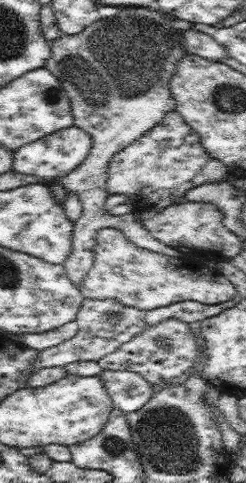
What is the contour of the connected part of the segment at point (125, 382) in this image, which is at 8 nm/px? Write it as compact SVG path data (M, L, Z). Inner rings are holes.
M102 370L99 374L113 406L126 414L142 408L155 393L152 385L138 373Z

